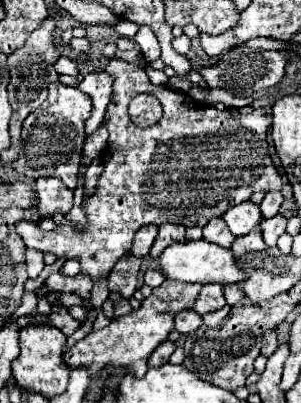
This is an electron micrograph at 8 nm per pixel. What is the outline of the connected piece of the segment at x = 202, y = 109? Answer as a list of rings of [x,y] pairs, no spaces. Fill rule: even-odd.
[[[112,58],[104,72],[114,78],[112,84],[112,98],[104,114],[102,126],[108,130],[110,138],[106,142],[106,148],[100,154],[102,160],[102,174],[98,178],[96,190],[92,196],[84,200],[84,214],[88,224],[76,224],[70,226],[68,222],[56,224],[54,230],[44,232],[38,228],[38,224],[20,220],[16,224],[18,234],[26,242],[28,248],[42,250],[48,254],[54,254],[56,258],[64,260],[78,260],[80,262],[80,272],[92,278],[96,284],[98,280],[106,278],[112,270],[112,266],[130,252],[134,232],[144,226],[144,224],[162,224],[162,222],[174,222],[174,224],[184,224],[184,226],[204,226],[210,218],[222,216],[230,206],[246,202],[254,192],[270,192],[270,190],[280,190],[282,180],[280,174],[276,172],[272,158],[268,154],[268,128],[270,128],[270,118],[262,110],[252,110],[250,114],[240,114],[234,108],[226,110],[216,110],[214,106],[208,104],[198,104],[194,102],[186,92],[172,90],[168,86],[154,86],[144,68],[122,62]],[[138,94],[152,94],[160,100],[164,114],[162,118],[148,126],[142,128],[130,120],[128,114],[128,104],[138,96]]]

